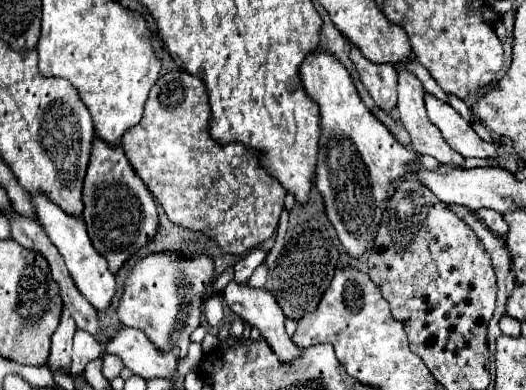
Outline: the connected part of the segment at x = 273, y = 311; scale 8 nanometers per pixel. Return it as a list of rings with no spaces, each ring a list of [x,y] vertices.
[[[230,281],[224,289],[224,299],[228,303],[228,307],[242,319],[246,319],[252,327],[256,327],[262,333],[262,339],[272,347],[272,351],[280,357],[280,361],[288,363],[292,359],[296,359],[300,355],[300,349],[292,343],[292,339],[286,335],[284,331],[284,313],[280,309],[280,305],[276,305],[276,297],[266,291],[266,289],[254,289],[248,283],[236,283]]]

